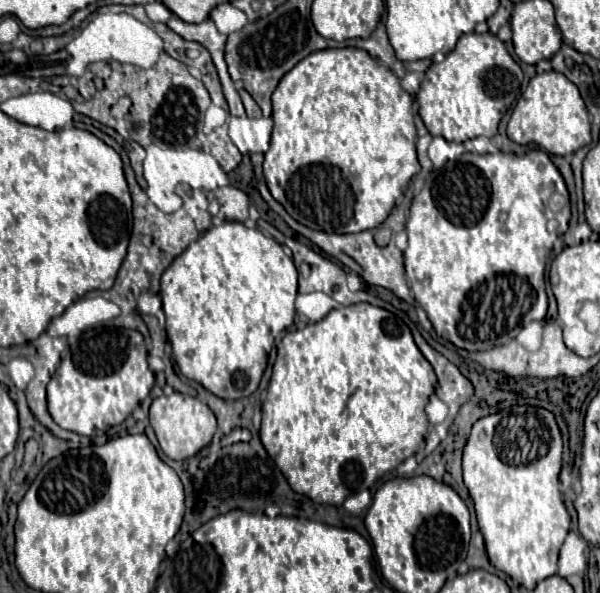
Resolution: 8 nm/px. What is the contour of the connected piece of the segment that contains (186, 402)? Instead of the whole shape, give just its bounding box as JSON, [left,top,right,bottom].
[149,392,217,460]

